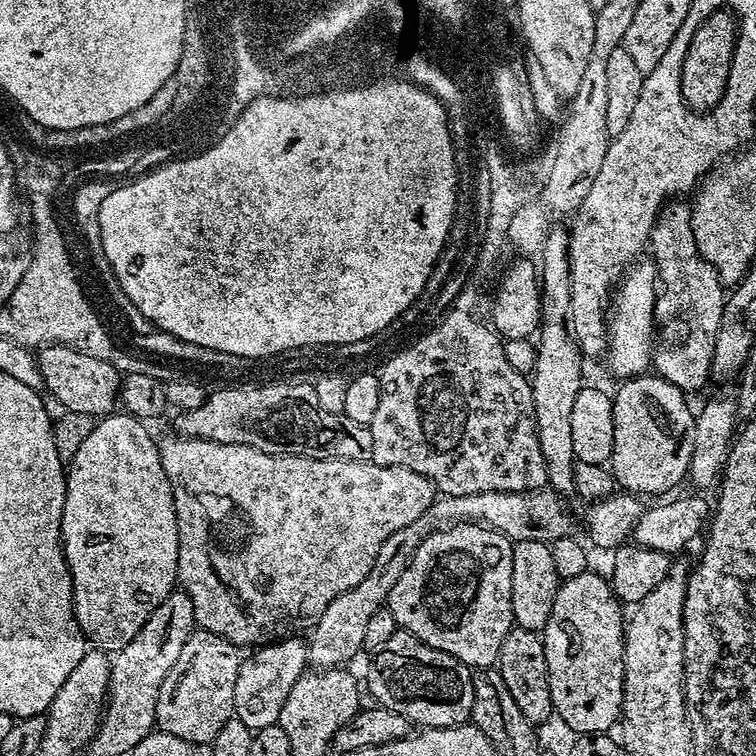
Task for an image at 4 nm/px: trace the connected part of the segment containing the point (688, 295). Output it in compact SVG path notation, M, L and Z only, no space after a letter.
M687 203L679 206L678 216L662 214L657 217L651 228L648 246L654 252L652 261L657 272L653 297L653 325L657 344L653 347L652 366L661 379L670 381L680 391L691 394L711 379L714 345L721 326L726 290L720 275L712 264L702 259L697 249L696 239L691 232L691 207Z

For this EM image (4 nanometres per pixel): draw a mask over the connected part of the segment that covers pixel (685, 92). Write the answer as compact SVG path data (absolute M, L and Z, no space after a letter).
M728 10L710 14L702 26L694 30L693 43L688 45L680 75L680 93L693 112L709 112L724 93L726 78L730 74L731 56L735 52L736 33L736 17Z

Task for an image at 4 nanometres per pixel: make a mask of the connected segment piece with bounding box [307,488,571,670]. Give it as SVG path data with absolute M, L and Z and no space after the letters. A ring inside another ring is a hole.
M537 489L535 492L488 491L486 494L470 494L437 497L422 515L409 526L390 534L382 544L370 573L362 582L338 594L313 625L308 638L309 665L315 669L336 668L347 665L357 653L363 651L367 622L374 611L383 607L388 600L394 583L402 576L414 550L430 533L459 523L483 523L498 529L512 541L543 540L551 542L567 535L570 531L570 516L561 501L551 489Z

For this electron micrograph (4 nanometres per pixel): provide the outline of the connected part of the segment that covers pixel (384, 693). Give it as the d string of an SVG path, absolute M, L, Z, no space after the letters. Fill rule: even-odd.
M397 630L394 638L386 642L371 657L372 665L368 668L368 688L377 705L389 708L402 714L402 718L411 720L413 725L425 728L453 728L459 724L467 724L472 719L472 707L478 699L478 692L472 685L473 669L467 668L458 658L446 654L442 650L434 650L426 642L414 638L414 634Z

